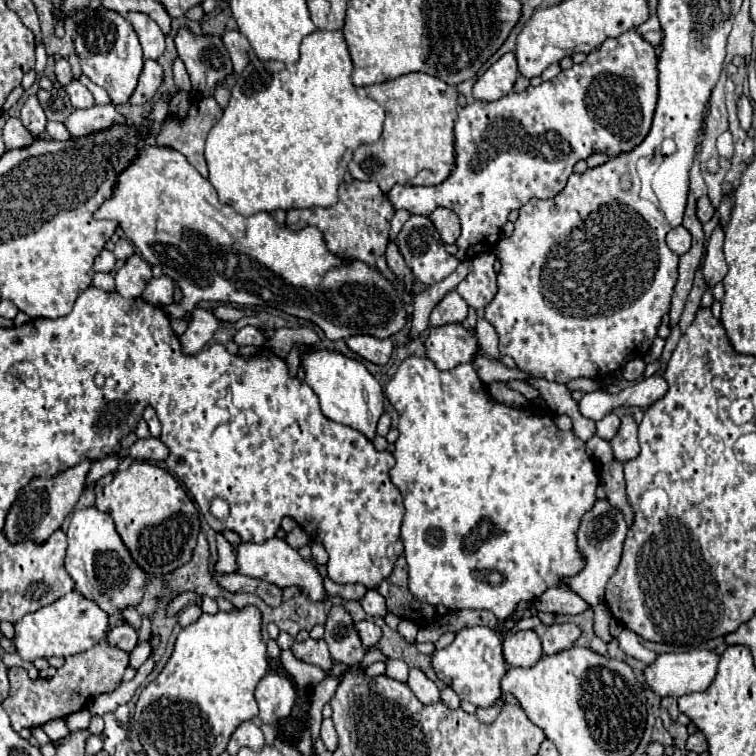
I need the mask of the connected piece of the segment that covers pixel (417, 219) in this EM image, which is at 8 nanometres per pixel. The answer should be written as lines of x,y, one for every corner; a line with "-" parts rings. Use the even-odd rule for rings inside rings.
413,214
403,224
403,228
401,228
399,236
397,236
397,246
399,246
399,250
401,250
401,254
403,254
405,262
407,262
407,266
413,270
415,278
419,282
423,282
423,284
429,284
429,286
445,280
457,268
457,264
459,264
459,260
455,256
451,256
451,254
445,252
441,236
439,236
439,232
435,230
433,222
427,216
415,216

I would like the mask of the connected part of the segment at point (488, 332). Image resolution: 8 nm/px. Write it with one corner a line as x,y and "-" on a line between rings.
485,318
477,320
475,336
477,336
479,350
481,350
483,356
487,356
487,358
499,358
499,350
497,350
499,338
497,338
497,332
495,332
495,328

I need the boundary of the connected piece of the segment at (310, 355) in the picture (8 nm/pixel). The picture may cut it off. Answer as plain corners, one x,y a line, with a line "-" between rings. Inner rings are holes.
309,346
301,354
301,366
305,370
307,384
319,396
323,414
339,424
363,432
369,440
373,440
377,420
383,414
383,390
381,384
369,374
369,370
359,360
347,358
337,350
309,348

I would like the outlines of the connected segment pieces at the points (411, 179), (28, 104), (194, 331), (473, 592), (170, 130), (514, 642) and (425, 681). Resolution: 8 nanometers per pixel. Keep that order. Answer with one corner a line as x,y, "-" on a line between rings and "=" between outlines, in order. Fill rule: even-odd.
411,72
365,88
367,96
385,108
385,128
375,144
359,146
349,162
355,180
373,180
387,194
393,184
441,184
455,166
453,124
457,120
457,90
443,80
=
29,96
25,100
25,104
21,106
21,122
27,130
31,130
35,136
41,136
45,132
45,126
47,126
47,118
45,118
45,112
41,108
41,102
37,96
=
195,308
189,328
185,330
183,336
179,336
181,350
185,350
185,354
197,354
211,340
217,328
219,328
217,318
211,312
203,308
=
409,356
399,366
393,380
387,384
385,390
389,402
399,412
399,438
395,442
395,460
397,464
391,468
389,476
391,482
397,486
405,500
405,518
401,526
401,538
405,542
405,558
407,558
407,572
409,572
409,592
417,600
425,600
431,606
445,606
445,608
483,608
491,610
499,620
505,620
515,606
521,600
535,600
539,598
547,588
561,586
561,578
575,576
585,560
577,552
577,528
581,522
581,516
591,510
597,500
595,488
599,486
597,466
593,458
585,452
583,442
577,444
577,436
573,432
563,432
553,424
553,418
549,414
539,414
531,408
511,408
505,404
493,404
487,396
485,386
481,386
481,380
471,364
455,366
453,370
441,372
435,368
435,364
429,358
415,358
=
213,96
199,98
189,108
187,118
177,120
175,116
167,116
167,120
161,126
161,132
155,138
157,146
169,146
181,152
201,176
207,176
203,146
209,130
221,118
221,114
223,110
=
533,630
517,632
503,640
503,656
509,666
535,666
543,656
541,640
=
411,668
411,670
409,670
407,686
413,690
413,694
415,694
423,704
439,702
439,688
435,686
433,680
429,680
429,678
425,676
423,670

